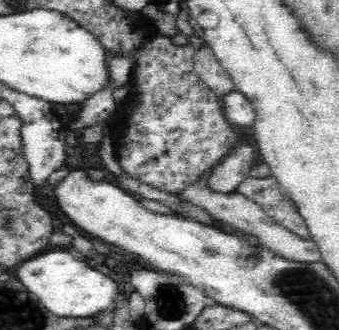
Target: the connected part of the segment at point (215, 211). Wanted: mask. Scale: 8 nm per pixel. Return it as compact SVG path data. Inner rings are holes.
M202 179L200 183L196 183L196 185L192 185L192 187L184 190L182 197L184 197L186 201L190 201L190 204L204 209L208 215L214 217L216 221L222 221L222 223L232 225L234 229L238 229L238 231L242 231L242 233L248 233L248 235L258 237L259 245L268 248L272 253L282 259L309 264L322 261L317 243L314 243L310 238L306 239L302 235L290 231L274 219L268 218L268 215L266 215L260 208L260 205L255 203L255 201L235 191L226 195L212 194L212 192L204 189L204 185L205 181Z

